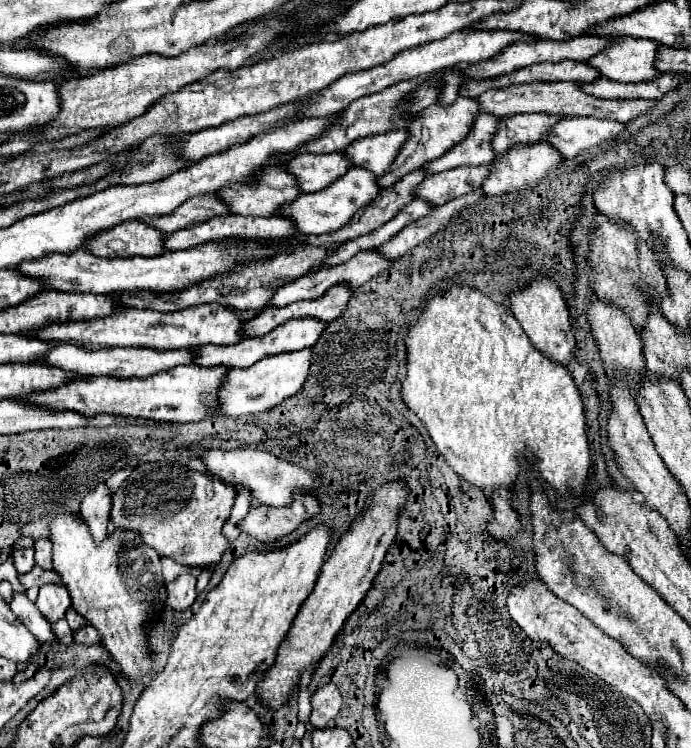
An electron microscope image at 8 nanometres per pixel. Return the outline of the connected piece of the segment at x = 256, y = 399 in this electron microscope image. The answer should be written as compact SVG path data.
M302 349L294 353L282 353L264 357L248 369L230 369L218 387L218 405L220 415L240 417L250 413L262 413L282 403L286 397L292 397L300 391L308 377L308 367L312 363L312 349Z

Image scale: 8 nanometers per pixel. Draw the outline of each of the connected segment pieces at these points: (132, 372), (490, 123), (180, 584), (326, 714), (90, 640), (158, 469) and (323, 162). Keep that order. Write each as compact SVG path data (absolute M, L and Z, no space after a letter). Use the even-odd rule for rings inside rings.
M58 345L50 355L46 355L46 363L50 367L58 367L64 371L72 371L80 377L94 377L94 375L110 375L118 379L146 379L150 375L156 375L160 371L174 369L178 365L190 365L192 363L192 353L188 349L174 349L174 351L152 351L144 347L114 347L114 349L98 349L98 351L88 351L80 349L74 345Z
M494 115L476 117L474 125L470 127L470 133L460 143L450 147L450 151L446 151L442 157L422 165L422 171L434 175L460 165L488 165L496 155L490 147L490 137L494 135L498 121L500 117Z
M184 573L166 585L166 607L174 611L184 611L196 601L196 577Z
M324 685L320 689L316 689L316 693L310 697L312 703L312 713L308 717L310 725L316 729L324 729L328 725L328 721L332 721L342 705L342 697L336 685Z
M84 625L76 631L72 631L72 637L74 637L74 643L84 643L84 645L98 645L100 643L94 627L90 627L90 625Z
M142 463L114 493L110 523L140 533L142 541L148 547L156 549L162 557L170 557L176 563L188 567L210 567L216 565L222 559L222 555L230 549L228 539L222 535L222 525L230 517L236 495L238 491L234 487L222 483L222 479L214 479L214 475L198 473L176 463Z
M328 153L328 155L296 155L290 161L290 173L294 175L302 193L314 193L334 179L342 177L350 169L350 161L342 153Z

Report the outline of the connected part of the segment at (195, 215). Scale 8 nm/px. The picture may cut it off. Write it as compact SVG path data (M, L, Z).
M198 195L198 199L188 199L186 203L182 203L182 207L174 211L174 215L162 215L162 219L142 219L142 223L154 223L158 231L174 233L192 223L208 221L218 215L230 215L224 203L214 199L212 195Z

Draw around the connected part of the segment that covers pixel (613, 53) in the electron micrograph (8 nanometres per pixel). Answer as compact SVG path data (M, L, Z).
M612 39L612 43L598 55L586 59L602 77L620 83L638 83L660 75L654 69L658 43L648 39Z

